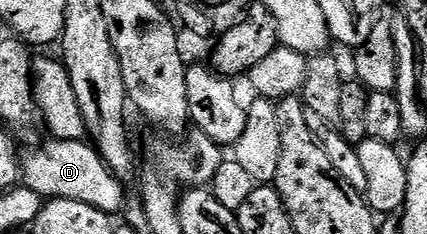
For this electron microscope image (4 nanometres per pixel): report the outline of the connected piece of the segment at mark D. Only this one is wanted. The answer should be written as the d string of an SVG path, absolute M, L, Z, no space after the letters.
M50 138L49 143L37 147L34 151L24 152L21 159L21 179L24 186L39 193L43 200L66 199L67 201L83 201L95 209L105 211L110 217L116 211L124 212L127 207L125 199L126 184L103 161L97 148L88 142L76 139Z

